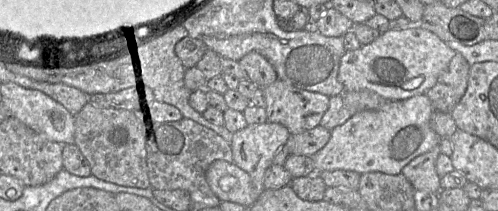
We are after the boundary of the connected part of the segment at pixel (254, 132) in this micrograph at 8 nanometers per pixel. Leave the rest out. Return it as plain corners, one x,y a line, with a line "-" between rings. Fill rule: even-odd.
272,122
248,125
233,133
233,163
250,175
258,195
265,190
266,169
273,164
276,153
289,137
290,133
285,126

